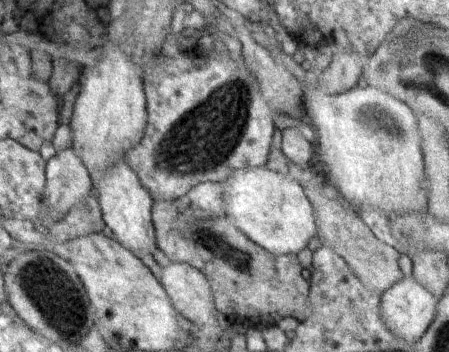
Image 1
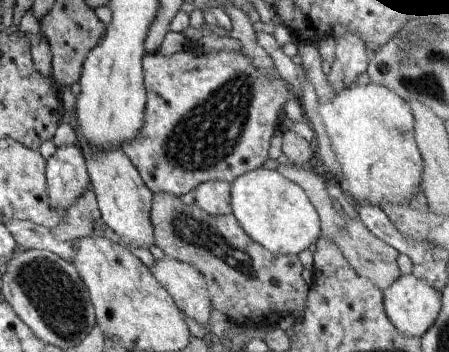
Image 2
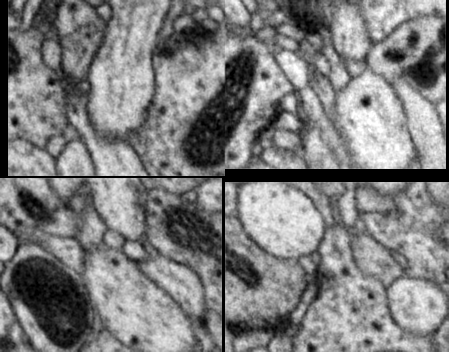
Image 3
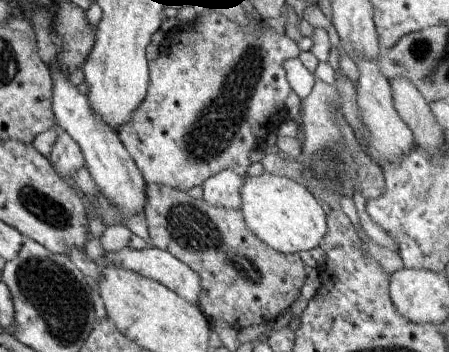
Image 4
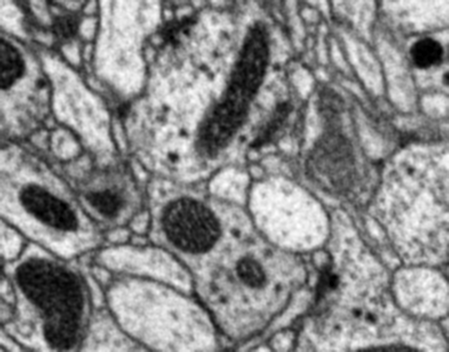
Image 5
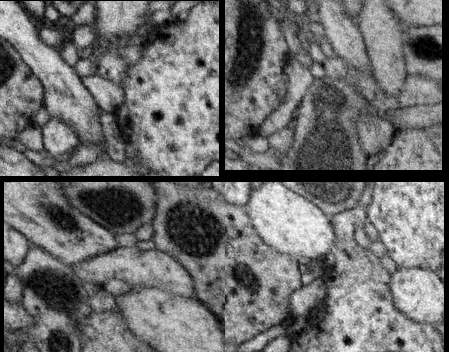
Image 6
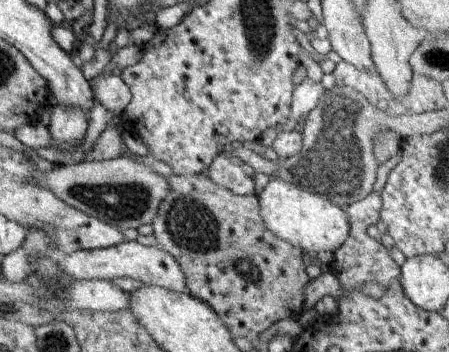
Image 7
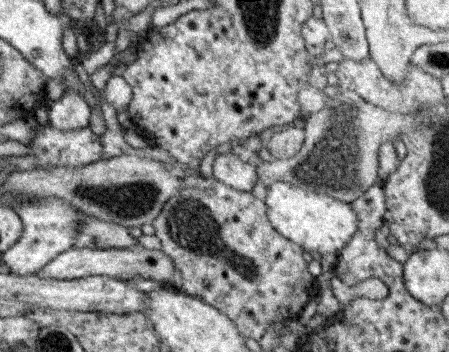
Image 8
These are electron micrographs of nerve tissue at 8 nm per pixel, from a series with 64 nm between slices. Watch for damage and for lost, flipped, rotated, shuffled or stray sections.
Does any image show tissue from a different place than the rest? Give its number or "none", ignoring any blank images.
none

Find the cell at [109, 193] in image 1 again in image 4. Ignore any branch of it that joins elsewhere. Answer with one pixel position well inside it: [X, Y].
[113, 168]

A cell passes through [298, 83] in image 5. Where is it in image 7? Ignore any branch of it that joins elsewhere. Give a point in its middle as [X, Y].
[307, 96]

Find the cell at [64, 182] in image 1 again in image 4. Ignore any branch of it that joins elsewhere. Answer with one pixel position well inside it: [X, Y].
[67, 159]

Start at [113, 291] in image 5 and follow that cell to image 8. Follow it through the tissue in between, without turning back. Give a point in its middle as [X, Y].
[198, 334]

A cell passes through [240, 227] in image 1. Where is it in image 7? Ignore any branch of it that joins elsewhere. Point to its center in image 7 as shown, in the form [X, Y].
[304, 219]

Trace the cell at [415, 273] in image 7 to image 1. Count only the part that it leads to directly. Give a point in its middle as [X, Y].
[407, 310]

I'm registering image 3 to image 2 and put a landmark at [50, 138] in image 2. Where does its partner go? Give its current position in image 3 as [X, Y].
[58, 137]

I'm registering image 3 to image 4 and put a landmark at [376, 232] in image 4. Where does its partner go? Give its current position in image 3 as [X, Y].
[376, 237]

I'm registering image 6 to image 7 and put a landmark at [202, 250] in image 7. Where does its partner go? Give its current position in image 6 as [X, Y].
[205, 255]

